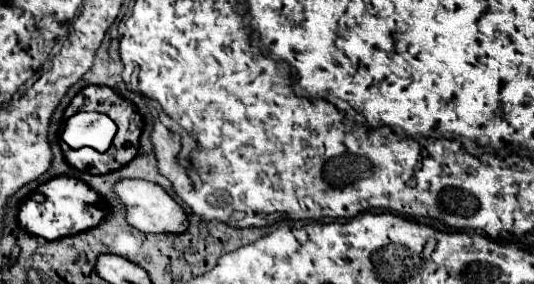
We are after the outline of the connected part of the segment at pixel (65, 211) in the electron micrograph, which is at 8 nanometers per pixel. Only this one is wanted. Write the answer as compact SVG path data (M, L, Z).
M55 177L39 185L37 191L19 205L17 221L19 221L19 227L27 231L29 235L55 241L55 239L75 235L79 231L87 231L95 227L105 215L107 215L107 207L103 205L99 195L91 187L87 187L79 179Z

